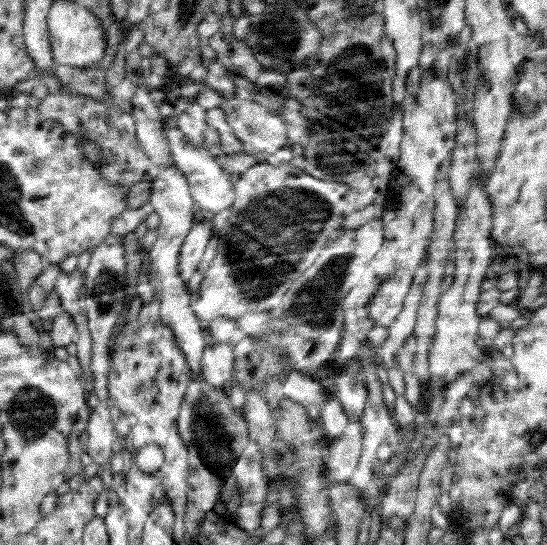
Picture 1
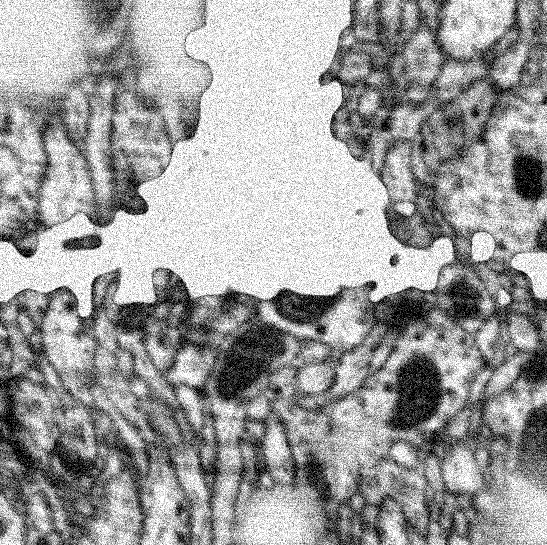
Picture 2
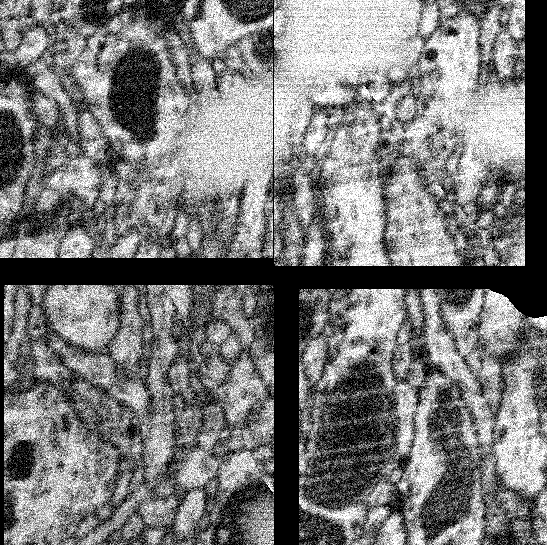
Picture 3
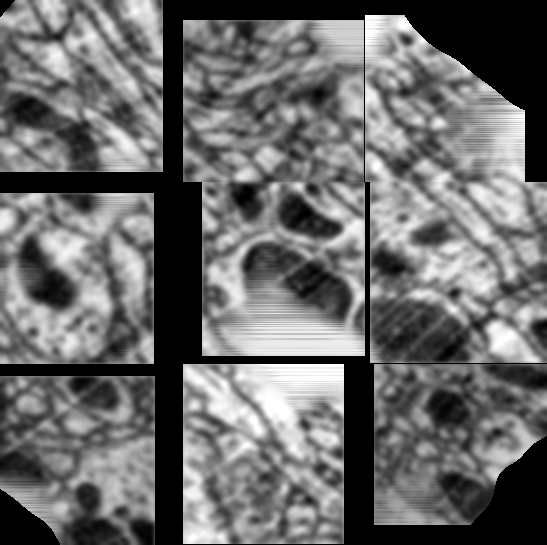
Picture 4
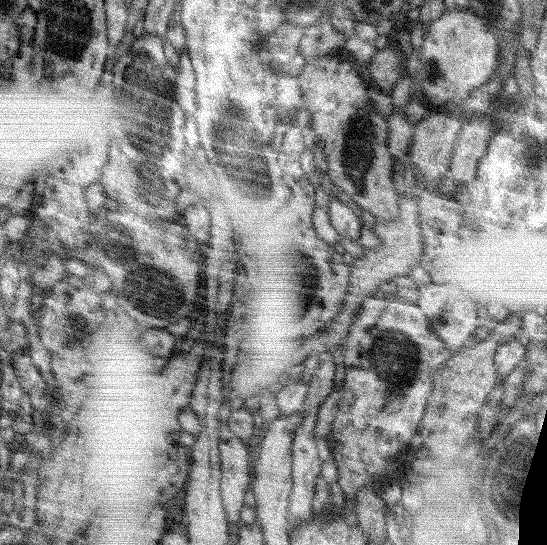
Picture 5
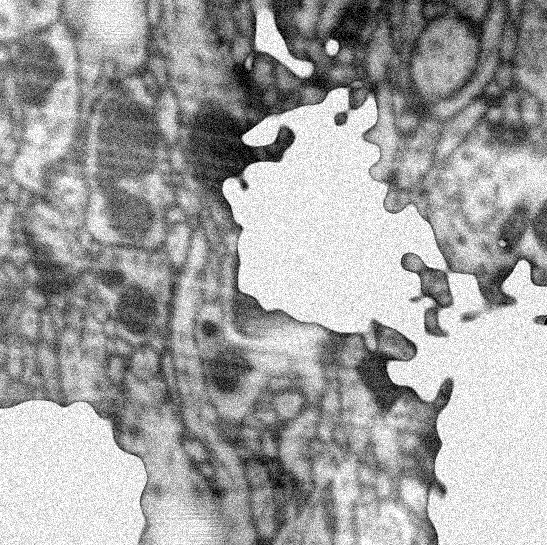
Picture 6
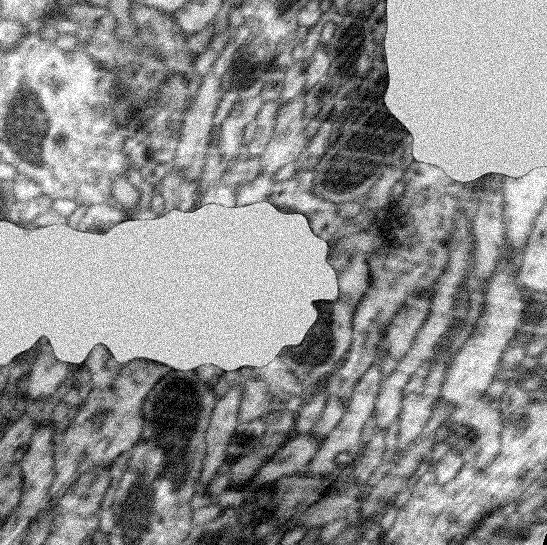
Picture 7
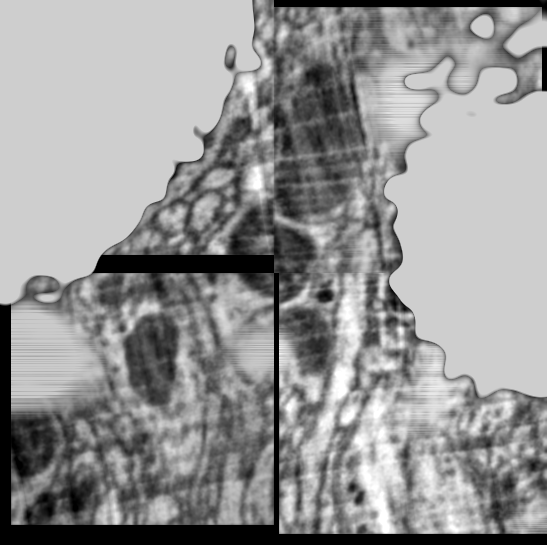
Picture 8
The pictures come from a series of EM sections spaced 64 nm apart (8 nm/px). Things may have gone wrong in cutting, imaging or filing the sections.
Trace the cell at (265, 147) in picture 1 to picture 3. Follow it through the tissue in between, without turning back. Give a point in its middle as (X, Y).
(259, 430)

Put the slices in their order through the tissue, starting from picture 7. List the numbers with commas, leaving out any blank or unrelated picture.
7, 1, 4, 2, 3, 8, 6, 5

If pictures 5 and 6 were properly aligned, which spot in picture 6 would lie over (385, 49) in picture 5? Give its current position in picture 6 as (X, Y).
(366, 71)

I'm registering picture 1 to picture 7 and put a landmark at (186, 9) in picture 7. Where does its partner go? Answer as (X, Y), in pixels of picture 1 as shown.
(98, 56)

